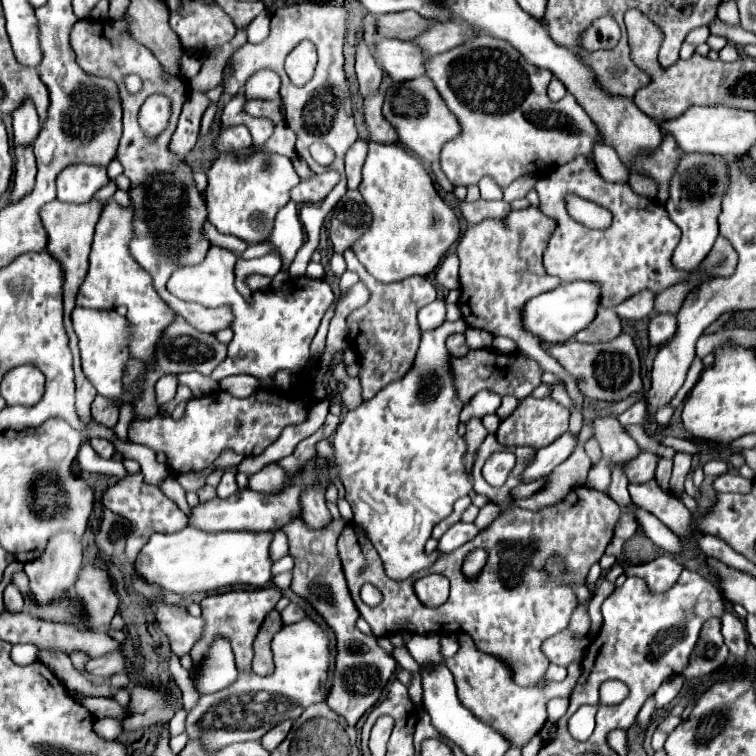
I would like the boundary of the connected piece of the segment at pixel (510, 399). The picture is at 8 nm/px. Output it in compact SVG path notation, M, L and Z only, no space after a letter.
M504 396L496 414L501 420L509 416L517 407L520 401L514 396Z

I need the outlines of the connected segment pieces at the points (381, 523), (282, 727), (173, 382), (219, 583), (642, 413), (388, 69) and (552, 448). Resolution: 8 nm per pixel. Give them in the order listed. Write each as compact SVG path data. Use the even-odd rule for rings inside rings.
M464 320L444 322L434 330L422 332L422 342L414 360L412 370L398 382L388 384L372 400L362 402L358 408L350 410L334 436L336 466L340 470L340 480L346 488L346 500L354 510L354 524L364 530L368 540L378 550L386 574L400 582L430 568L440 552L426 554L424 544L432 534L432 528L450 516L452 506L458 498L470 494L472 480L464 468L466 444L458 434L458 416L462 402L456 394L452 374L448 372L448 350L444 346L446 338L454 332L466 330Z
M284 720L282 724L274 726L274 728L272 728L268 734L264 734L264 738L260 740L262 746L264 746L268 752L272 752L272 750L286 738L286 734L290 732L290 728L292 728L292 720Z
M168 374L162 376L155 385L156 397L158 397L158 406L170 402L176 396L176 388L178 388L178 376L176 374Z
M186 526L174 534L154 534L142 548L136 570L146 582L158 584L162 590L176 594L214 592L236 584L262 588L272 580L272 538L272 532L204 532Z
M636 402L618 420L620 420L622 426L626 426L626 424L642 424L644 418L646 418L646 404L644 402Z
M380 38L374 48L374 56L380 68L394 80L414 80L424 76L424 64L428 54L420 54L414 42L402 42L396 38Z
M566 432L564 436L560 436L550 446L536 450L536 456L532 458L532 462L522 472L522 482L534 482L538 478L548 476L558 464L562 464L572 454L576 444L578 444L578 438L570 436L570 432Z

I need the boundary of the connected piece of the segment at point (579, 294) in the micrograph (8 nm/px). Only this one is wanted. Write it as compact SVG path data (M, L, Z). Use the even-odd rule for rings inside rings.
M570 282L560 284L560 288L554 288L552 292L540 294L532 298L524 308L524 328L528 328L532 334L540 336L546 344L566 342L576 332L584 330L594 318L600 308L600 284L592 282Z

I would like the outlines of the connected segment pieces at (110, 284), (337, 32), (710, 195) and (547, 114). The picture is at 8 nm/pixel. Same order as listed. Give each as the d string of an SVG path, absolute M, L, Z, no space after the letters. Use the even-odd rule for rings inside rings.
M110 200L96 224L94 232L94 244L90 252L90 270L80 286L76 306L80 308L96 308L96 310L108 310L116 306L128 308L128 332L130 332L130 356L140 358L142 362L150 362L154 354L154 346L158 338L162 336L162 330L172 322L174 310L158 296L158 292L152 286L152 276L140 270L136 266L136 260L130 254L128 242L134 236L134 208L132 206L120 206L118 202Z
M294 4L294 6L284 6L274 10L272 14L272 24L270 24L270 36L262 42L262 44L244 44L232 58L230 64L234 66L232 76L226 80L226 88L224 92L236 96L242 92L246 80L256 72L256 70L274 70L280 80L280 96L284 100L284 108L286 108L286 124L288 128L292 128L296 132L296 152L298 156L302 156L312 172L324 172L328 168L336 168L342 174L342 180L336 184L336 188L324 198L320 210L322 214L328 214L338 200L346 194L346 178L344 178L344 162L342 156L344 152L356 142L358 138L358 130L354 124L354 116L352 116L352 98L348 92L348 80L344 74L344 34L346 34L346 10L342 6L328 6L328 4ZM302 40L312 40L318 48L318 64L314 70L314 76L308 84L304 84L302 88L294 86L290 82L290 78L284 72L284 60L286 56L298 46L298 42ZM312 142L324 142L330 148L336 150L336 162L328 168L318 166L308 148Z
M688 154L684 160L680 160L670 184L670 198L666 202L670 220L682 230L680 244L672 256L674 268L692 272L708 256L718 238L718 214L728 184L728 168L724 162L726 158L710 154Z
M480 34L476 40L456 46L454 50L430 56L426 64L426 76L434 82L448 108L462 124L462 134L450 140L440 154L442 170L454 186L478 184L480 178L490 176L500 188L506 188L510 182L524 174L544 174L544 168L550 172L554 166L566 164L576 156L586 156L592 160L594 144L604 144L604 138L598 132L596 124L576 102L576 98L572 94L566 94L564 100L552 102L546 96L552 74L544 68L528 64L526 58L516 52L516 48L512 48L506 40Z

